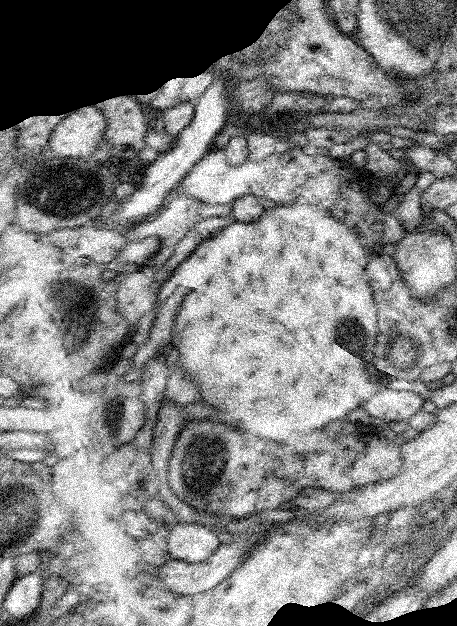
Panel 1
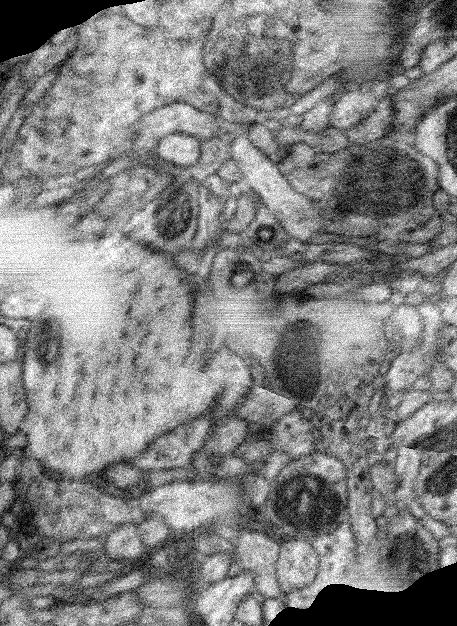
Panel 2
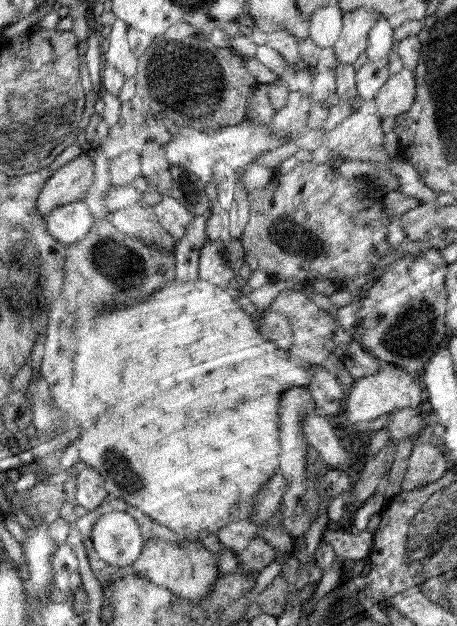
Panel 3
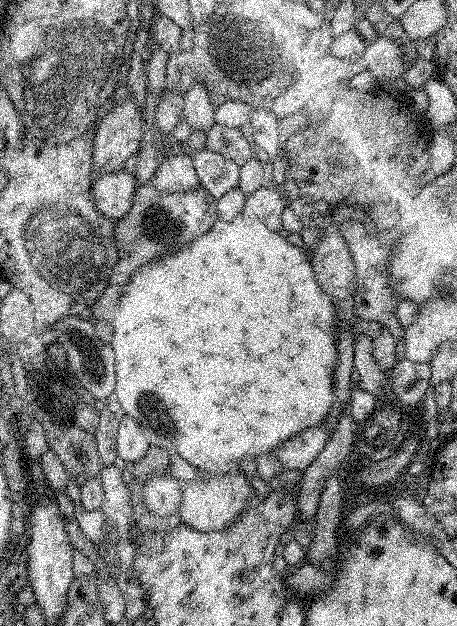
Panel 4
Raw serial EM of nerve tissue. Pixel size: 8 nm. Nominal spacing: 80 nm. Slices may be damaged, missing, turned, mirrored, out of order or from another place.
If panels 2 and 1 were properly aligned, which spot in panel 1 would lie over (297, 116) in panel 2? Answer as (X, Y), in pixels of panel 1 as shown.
(72, 591)

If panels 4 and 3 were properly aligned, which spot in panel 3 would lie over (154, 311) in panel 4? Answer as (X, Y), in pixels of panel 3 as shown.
(107, 353)

